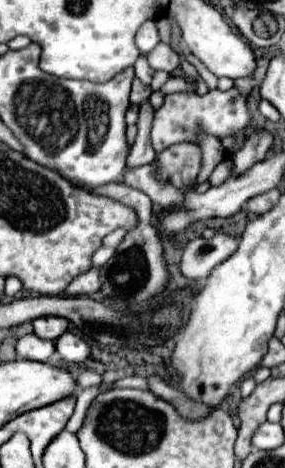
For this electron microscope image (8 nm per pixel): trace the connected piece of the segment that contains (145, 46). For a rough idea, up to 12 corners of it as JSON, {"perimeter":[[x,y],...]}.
{"perimeter":[[154,21],[136,33],[140,53],[152,51],[158,43]]}

